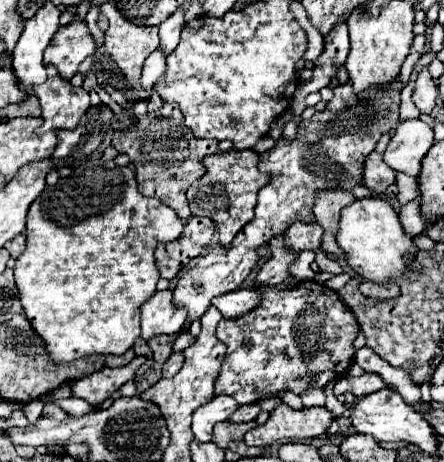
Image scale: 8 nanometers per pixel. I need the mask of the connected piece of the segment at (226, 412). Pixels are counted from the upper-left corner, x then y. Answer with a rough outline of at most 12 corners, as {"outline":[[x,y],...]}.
{"outline":[[217,395],[193,415],[193,435],[211,441],[213,425],[227,421],[239,403]]}

